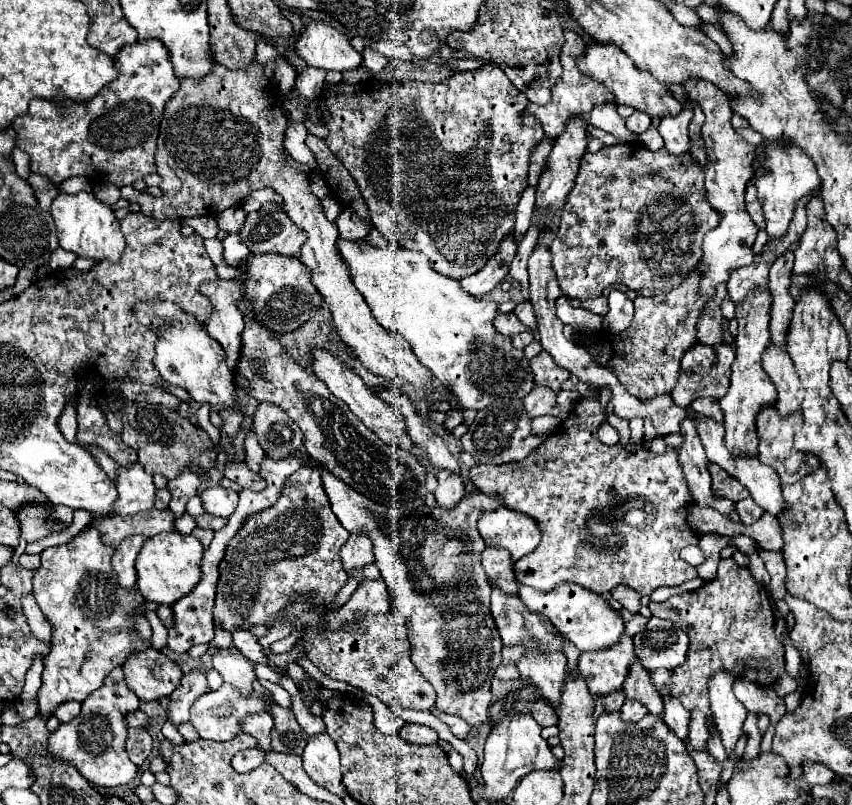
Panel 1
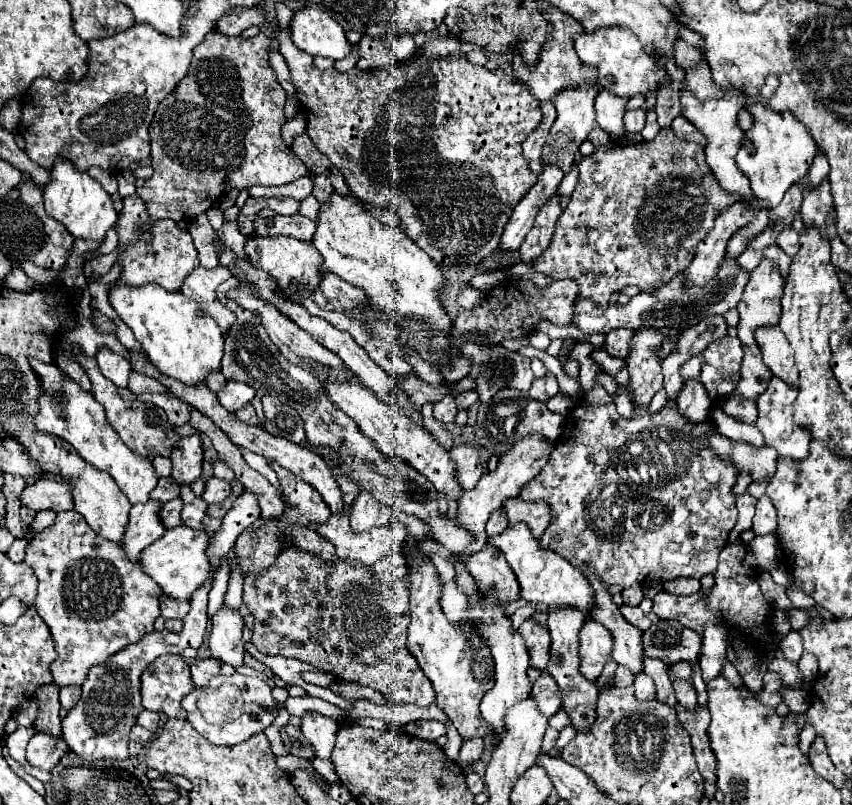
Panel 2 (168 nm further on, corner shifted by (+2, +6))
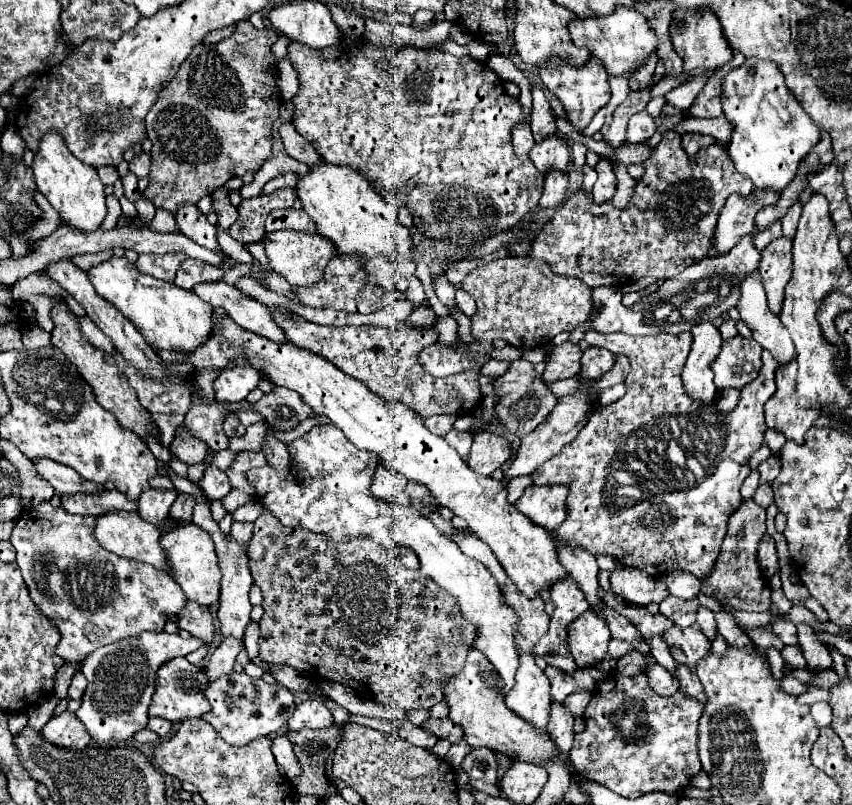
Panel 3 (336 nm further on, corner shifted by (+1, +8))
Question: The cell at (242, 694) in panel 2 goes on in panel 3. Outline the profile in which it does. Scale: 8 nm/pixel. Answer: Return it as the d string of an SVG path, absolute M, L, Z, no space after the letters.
M245 671L229 673L207 683L205 697L211 703L211 711L201 715L201 719L213 725L221 739L229 745L247 745L261 735L277 733L293 715L293 695L289 689L279 683L269 685L263 679L249 677Z

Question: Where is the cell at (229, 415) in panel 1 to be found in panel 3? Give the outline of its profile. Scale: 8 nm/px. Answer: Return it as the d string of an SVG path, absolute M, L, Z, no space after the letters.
M229 367L213 383L215 401L217 403L241 403L257 387L259 379L261 377L253 367Z

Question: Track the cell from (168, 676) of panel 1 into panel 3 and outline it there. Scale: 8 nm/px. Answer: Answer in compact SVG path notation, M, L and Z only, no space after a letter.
M175 657L175 659L167 661L157 671L157 683L155 683L153 701L149 705L149 715L151 717L169 719L171 723L181 723L185 719L199 717L201 713L207 713L209 711L209 703L207 703L207 699L203 695L205 681L207 681L205 673L199 667L191 665L185 657Z

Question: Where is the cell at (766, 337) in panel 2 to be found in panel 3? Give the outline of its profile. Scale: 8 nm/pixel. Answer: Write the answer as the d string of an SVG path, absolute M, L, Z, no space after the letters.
M757 271L749 273L749 279L741 285L741 297L737 303L741 319L753 331L753 339L777 359L779 365L787 365L795 357L795 345L789 337L789 331L779 323L779 317L773 315L767 307L765 289L761 287Z

